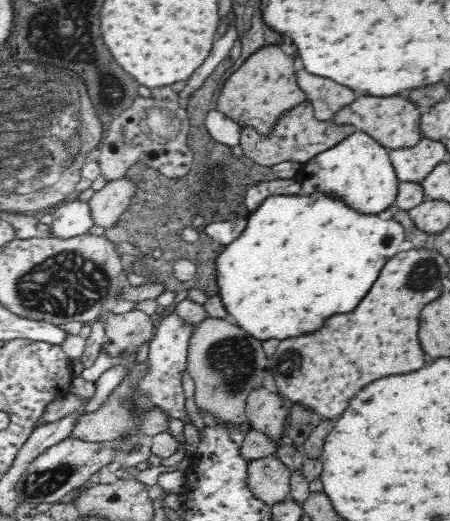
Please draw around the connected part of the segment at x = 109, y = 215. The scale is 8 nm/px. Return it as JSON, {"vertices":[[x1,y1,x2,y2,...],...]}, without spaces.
{"vertices":[[124,176,119,180,108,182,100,191,94,192,88,203,92,225,106,230,116,224,124,224,120,221,120,216,129,210,134,191,136,185]]}

